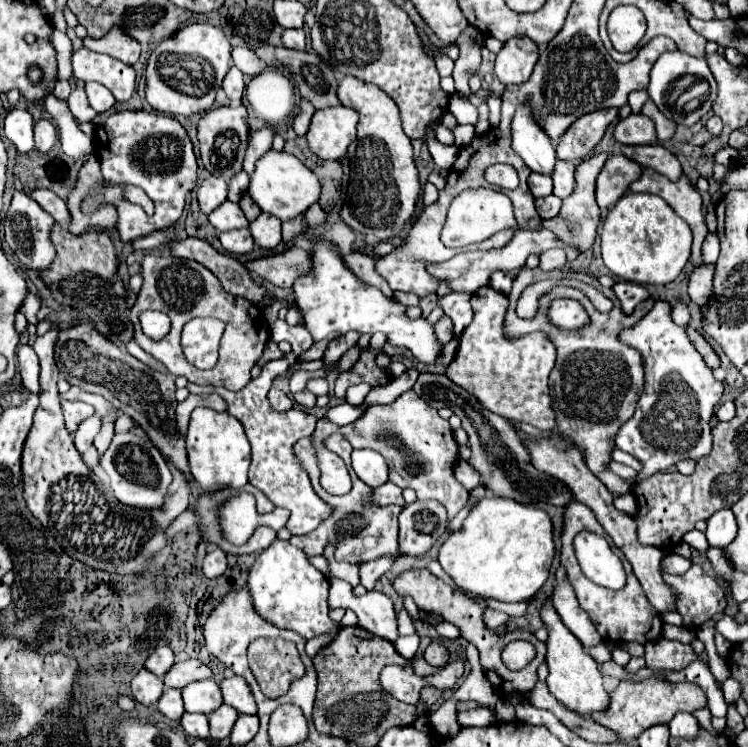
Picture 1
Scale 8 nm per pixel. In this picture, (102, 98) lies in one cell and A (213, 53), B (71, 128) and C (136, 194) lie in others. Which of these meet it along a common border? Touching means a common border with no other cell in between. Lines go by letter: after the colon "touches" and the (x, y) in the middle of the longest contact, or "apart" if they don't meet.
A: apart
B: apart
C: apart

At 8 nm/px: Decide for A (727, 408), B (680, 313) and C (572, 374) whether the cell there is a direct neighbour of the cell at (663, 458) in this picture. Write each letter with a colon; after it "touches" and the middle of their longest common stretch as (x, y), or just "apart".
A: touches (717, 406)
B: touches (672, 318)
C: touches (642, 365)

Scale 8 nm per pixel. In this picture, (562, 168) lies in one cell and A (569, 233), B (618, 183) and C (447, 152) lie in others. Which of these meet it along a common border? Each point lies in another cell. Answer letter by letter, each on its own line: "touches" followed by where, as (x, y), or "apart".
A: touches (574, 181)
B: apart
C: apart

